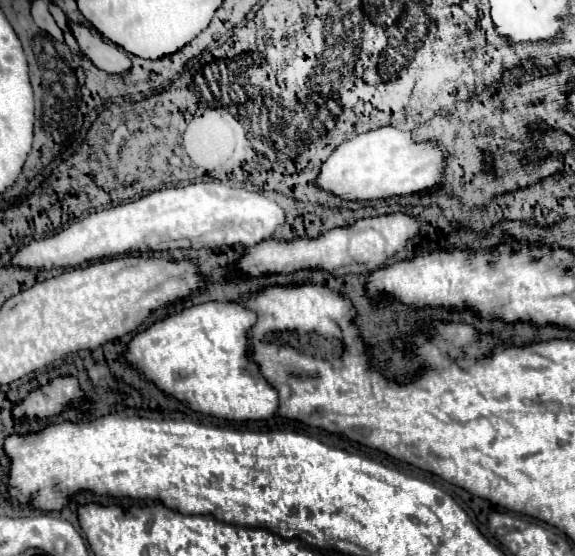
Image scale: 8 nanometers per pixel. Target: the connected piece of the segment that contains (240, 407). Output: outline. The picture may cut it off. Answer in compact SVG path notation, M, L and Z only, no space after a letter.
M240 299L200 303L138 333L122 359L140 367L164 393L174 395L198 413L228 421L272 419L278 411L278 391L260 373L248 341L248 331L256 319L256 311L248 309Z

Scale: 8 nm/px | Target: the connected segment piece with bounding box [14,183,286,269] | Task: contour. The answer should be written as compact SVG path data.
M190 183L188 187L160 189L114 209L92 213L52 237L24 245L16 253L14 263L26 269L52 269L78 267L92 259L128 251L256 245L270 239L274 231L284 225L284 221L284 209L272 199L264 197L260 191L234 189L222 183Z

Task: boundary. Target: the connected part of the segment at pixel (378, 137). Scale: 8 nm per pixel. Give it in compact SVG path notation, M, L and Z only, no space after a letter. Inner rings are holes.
M380 127L342 143L322 165L318 185L342 199L378 199L430 191L444 177L446 149L436 141L414 141L410 131Z

